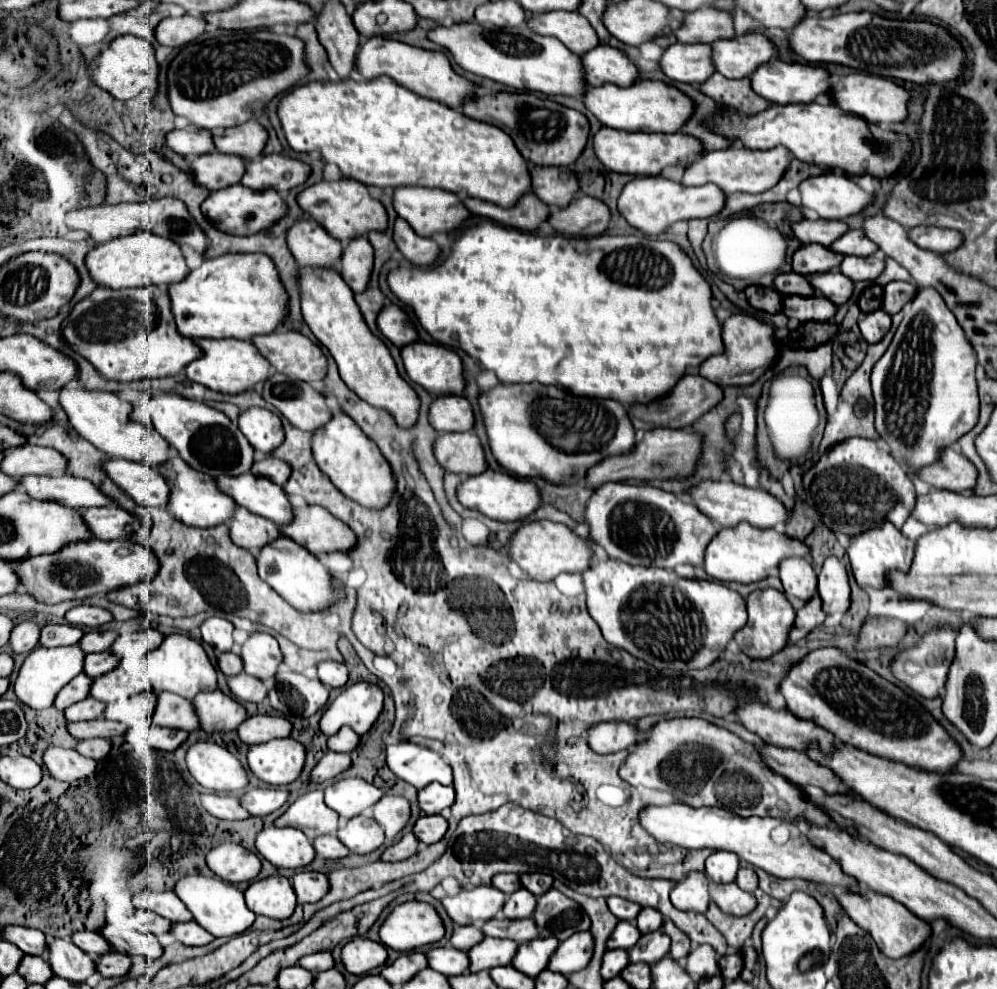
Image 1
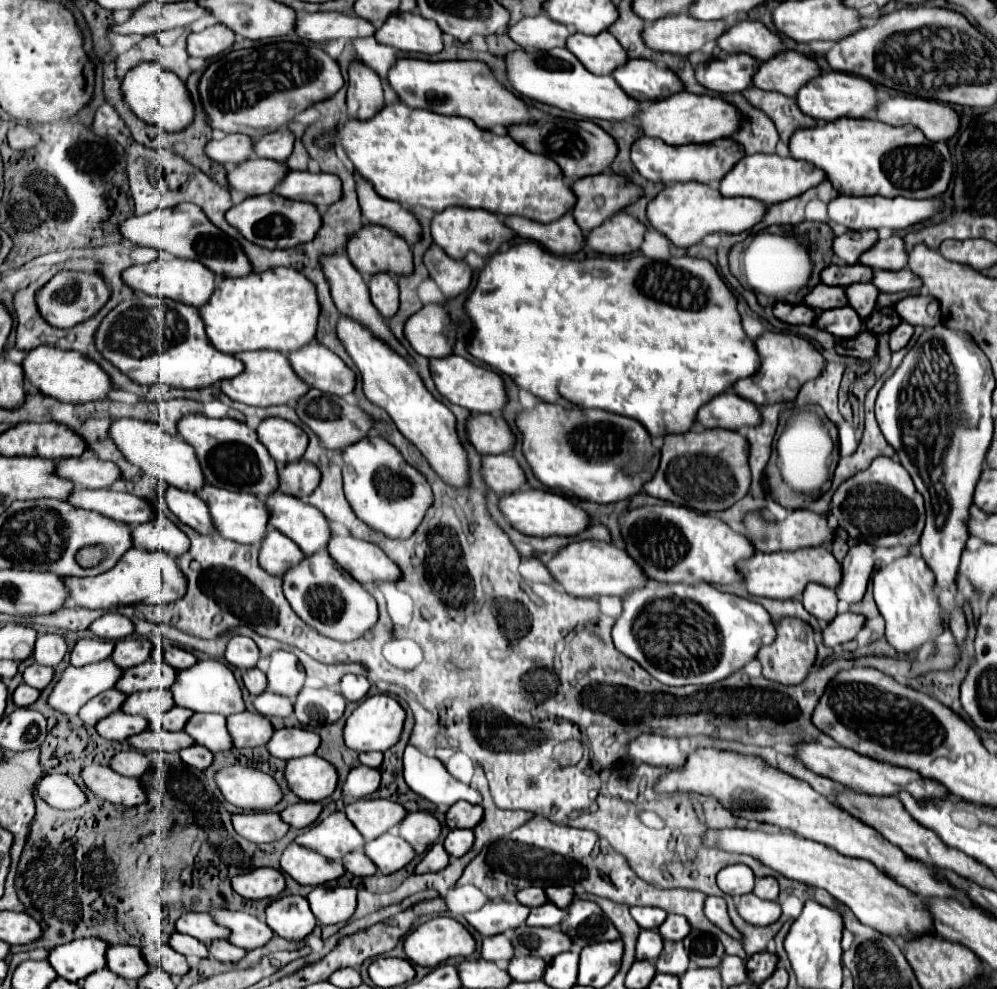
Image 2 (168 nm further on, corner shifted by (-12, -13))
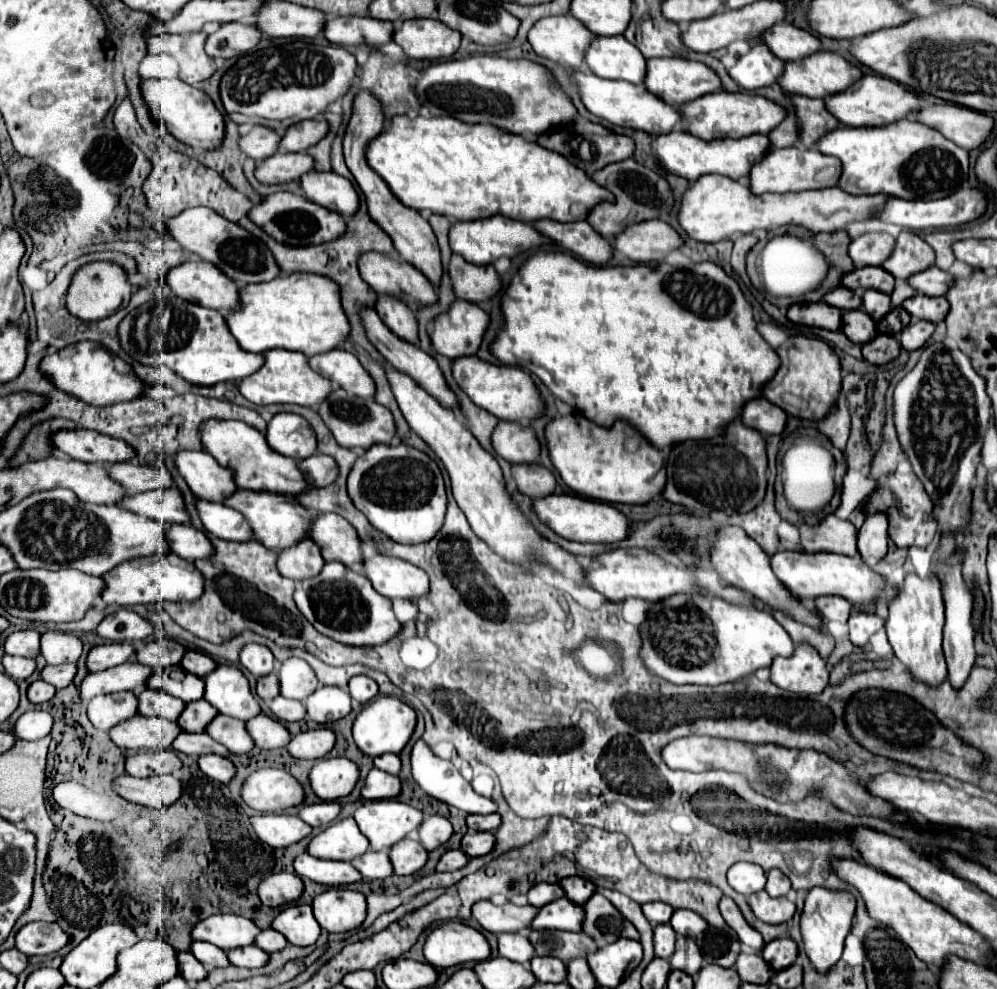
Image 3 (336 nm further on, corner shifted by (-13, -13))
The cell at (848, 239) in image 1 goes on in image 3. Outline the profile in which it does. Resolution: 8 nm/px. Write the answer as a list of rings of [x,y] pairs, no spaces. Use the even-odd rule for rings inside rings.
[[[900,233],[900,237],[896,239],[896,247],[892,257],[884,263],[886,271],[890,271],[896,279],[906,281],[908,277],[912,277],[914,273],[924,271],[926,267],[934,265],[934,249],[924,243],[922,237],[918,237],[916,233]]]

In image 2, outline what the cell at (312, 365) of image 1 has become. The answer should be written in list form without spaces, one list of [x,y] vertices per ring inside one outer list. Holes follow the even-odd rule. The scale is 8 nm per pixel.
[[[309,343],[287,355],[293,371],[309,387],[331,395],[347,395],[353,391],[355,373],[327,347]]]

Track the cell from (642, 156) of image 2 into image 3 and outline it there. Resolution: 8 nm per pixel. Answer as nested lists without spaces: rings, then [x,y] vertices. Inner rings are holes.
[[[672,131],[666,135],[656,137],[652,143],[654,155],[660,159],[660,163],[674,175],[686,177],[688,181],[696,181],[702,175],[708,173],[718,173],[726,175],[730,179],[742,179],[750,175],[750,167],[758,163],[770,149],[770,139],[768,135],[746,135],[740,139],[714,139],[714,141],[704,141],[700,137],[694,137],[692,133],[686,131]]]

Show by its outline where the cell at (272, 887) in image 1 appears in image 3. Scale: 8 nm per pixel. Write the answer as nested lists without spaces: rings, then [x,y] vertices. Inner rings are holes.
[[[292,905],[286,907],[272,923],[272,929],[280,931],[292,945],[314,945],[320,937],[318,921],[312,915],[310,905]]]

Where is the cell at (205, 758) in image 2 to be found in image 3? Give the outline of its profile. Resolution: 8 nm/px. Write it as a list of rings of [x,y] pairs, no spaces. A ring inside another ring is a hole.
[[[204,755],[204,757],[198,759],[198,763],[200,763],[200,769],[208,777],[212,777],[212,779],[216,779],[220,783],[228,783],[236,775],[234,763],[230,759],[220,757],[220,755]]]

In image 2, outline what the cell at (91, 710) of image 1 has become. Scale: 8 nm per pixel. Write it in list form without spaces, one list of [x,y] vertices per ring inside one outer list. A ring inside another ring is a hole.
[[[115,711],[113,715],[101,719],[95,725],[95,729],[103,739],[125,741],[129,735],[145,731],[147,729],[147,721],[143,717],[137,717],[137,715],[125,715],[123,711]]]

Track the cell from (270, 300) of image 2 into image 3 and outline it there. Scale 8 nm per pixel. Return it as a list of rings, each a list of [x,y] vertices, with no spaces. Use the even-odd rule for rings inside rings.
[[[292,273],[280,275],[268,283],[244,285],[240,289],[240,301],[242,311],[230,313],[226,321],[240,347],[250,353],[290,349],[314,357],[336,349],[350,335],[350,321],[342,307],[340,285],[324,275]]]

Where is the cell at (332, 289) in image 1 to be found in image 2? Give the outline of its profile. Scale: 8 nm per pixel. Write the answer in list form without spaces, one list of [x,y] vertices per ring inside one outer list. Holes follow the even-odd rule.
[[[339,315],[335,333],[361,373],[365,397],[373,405],[389,413],[401,435],[423,453],[423,457],[429,461],[435,473],[441,479],[445,479],[445,483],[453,487],[465,487],[469,477],[469,467],[467,467],[467,453],[455,431],[455,417],[441,401],[437,401],[425,389],[413,365],[403,355],[393,351],[377,335],[373,335],[365,325],[361,325],[359,321],[347,315]]]

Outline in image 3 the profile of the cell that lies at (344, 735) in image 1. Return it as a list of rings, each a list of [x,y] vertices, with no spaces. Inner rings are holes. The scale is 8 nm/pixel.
[[[384,753],[384,755],[376,757],[376,759],[374,759],[374,765],[376,765],[378,769],[390,773],[390,775],[398,775],[400,769],[402,769],[400,755],[396,755],[396,753]]]

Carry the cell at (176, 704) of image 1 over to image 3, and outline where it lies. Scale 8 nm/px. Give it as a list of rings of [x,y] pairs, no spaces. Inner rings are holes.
[[[218,715],[214,719],[214,723],[210,723],[206,733],[212,735],[212,739],[222,743],[236,755],[248,753],[254,747],[254,741],[252,741],[250,733],[246,731],[246,723],[240,719],[228,717],[228,715]]]

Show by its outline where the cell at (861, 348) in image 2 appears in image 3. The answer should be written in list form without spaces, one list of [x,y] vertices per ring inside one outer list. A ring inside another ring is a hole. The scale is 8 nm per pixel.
[[[876,335],[870,343],[862,345],[862,355],[872,365],[886,365],[894,361],[902,351],[900,341],[894,335]]]

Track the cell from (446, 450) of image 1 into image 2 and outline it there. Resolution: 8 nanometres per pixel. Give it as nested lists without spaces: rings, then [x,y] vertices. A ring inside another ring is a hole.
[[[483,455],[481,457],[481,477],[485,485],[495,493],[513,493],[525,483],[525,475],[519,463],[507,455]]]

